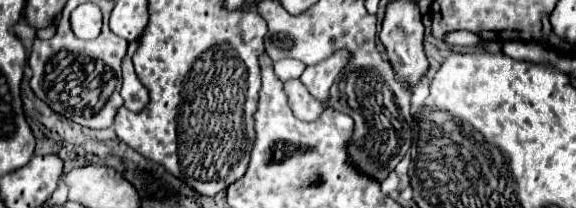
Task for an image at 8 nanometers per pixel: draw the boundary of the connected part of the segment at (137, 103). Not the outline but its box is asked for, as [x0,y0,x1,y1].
[120,41,148,111]

